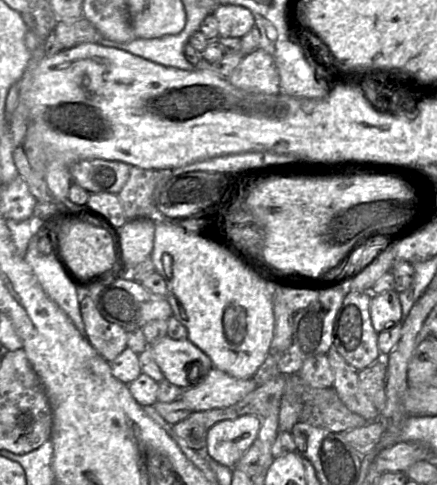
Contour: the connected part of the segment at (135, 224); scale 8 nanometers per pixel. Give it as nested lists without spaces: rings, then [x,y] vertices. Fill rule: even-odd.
[[[155,216],[153,218],[135,218],[120,228],[122,252],[125,259],[125,276],[129,277],[130,267],[150,257],[155,232]]]

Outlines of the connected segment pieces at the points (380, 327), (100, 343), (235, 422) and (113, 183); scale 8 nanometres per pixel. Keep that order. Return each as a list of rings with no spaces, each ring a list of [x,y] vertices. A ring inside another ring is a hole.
[[[395,290],[373,295],[370,304],[371,321],[380,333],[403,321],[399,293]]]
[[[83,296],[79,307],[86,338],[106,361],[112,362],[127,347],[127,331],[106,320],[89,296]]]
[[[247,414],[217,422],[207,433],[208,455],[219,464],[233,468],[256,440],[262,419]]]
[[[86,159],[70,166],[72,182],[89,193],[118,194],[130,173],[130,165],[122,161]]]

